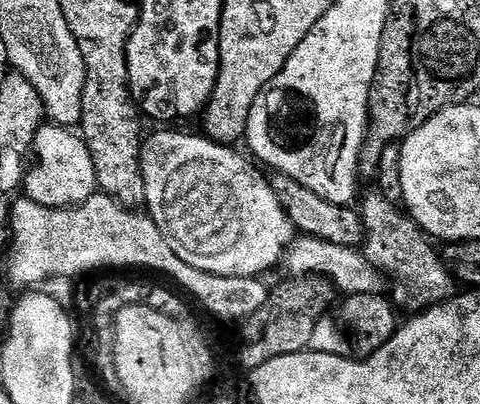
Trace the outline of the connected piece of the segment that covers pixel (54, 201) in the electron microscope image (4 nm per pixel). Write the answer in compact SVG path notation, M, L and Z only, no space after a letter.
M52 123L42 125L33 141L35 163L28 168L23 182L23 193L43 207L67 209L82 205L88 197L98 192L94 161L80 136L66 126Z

